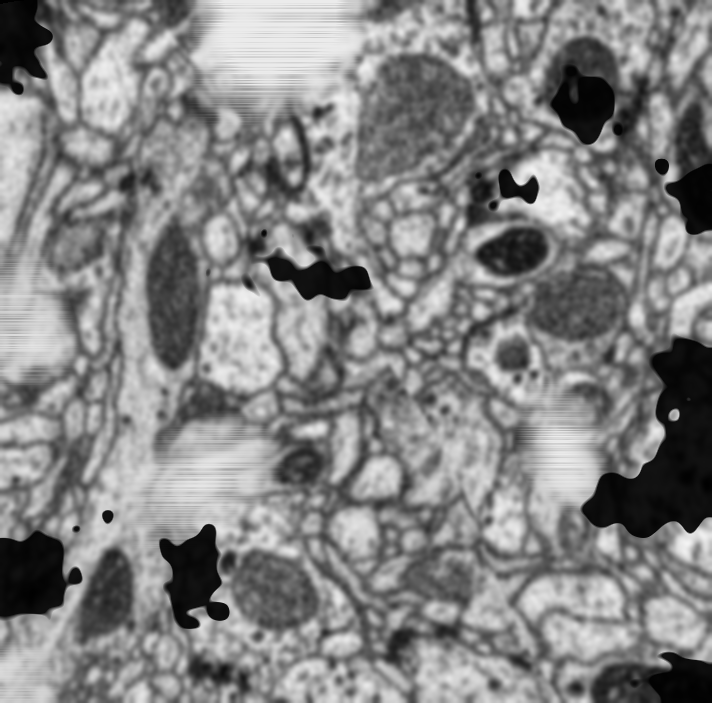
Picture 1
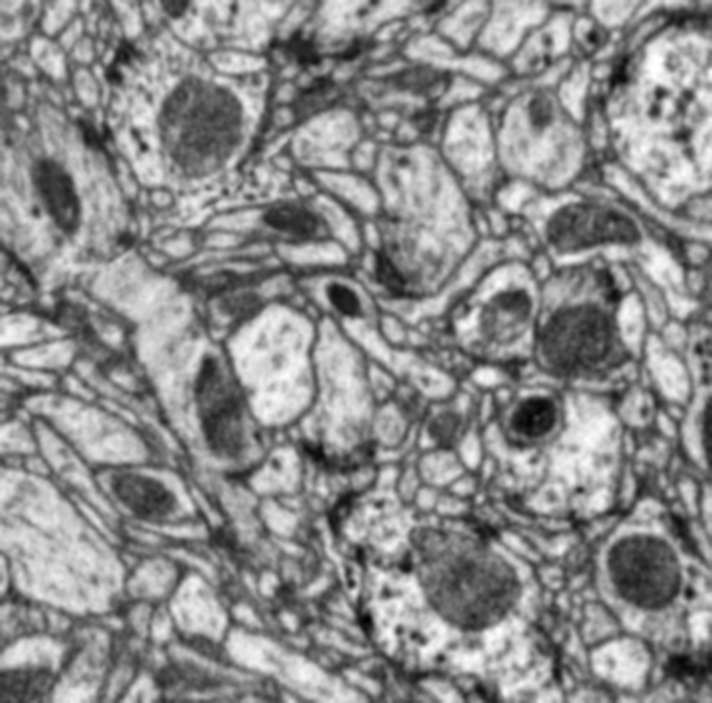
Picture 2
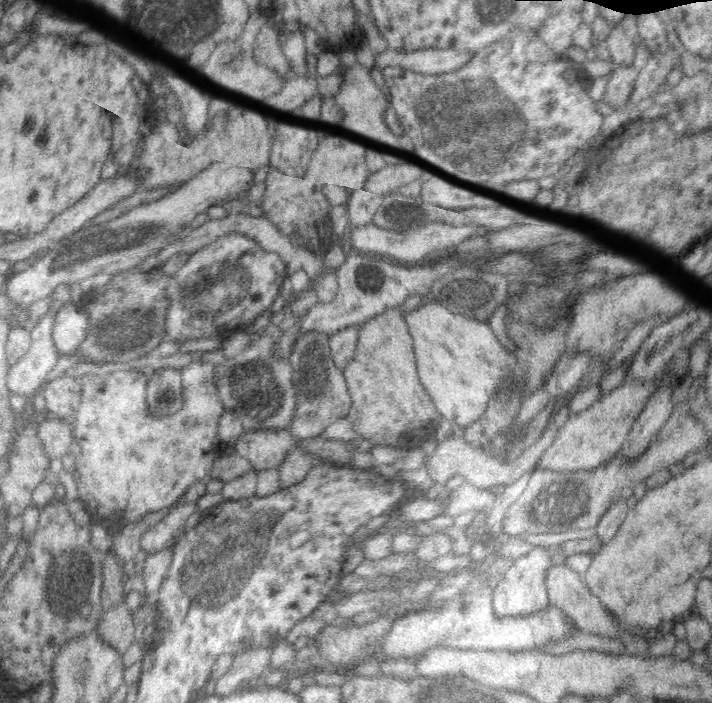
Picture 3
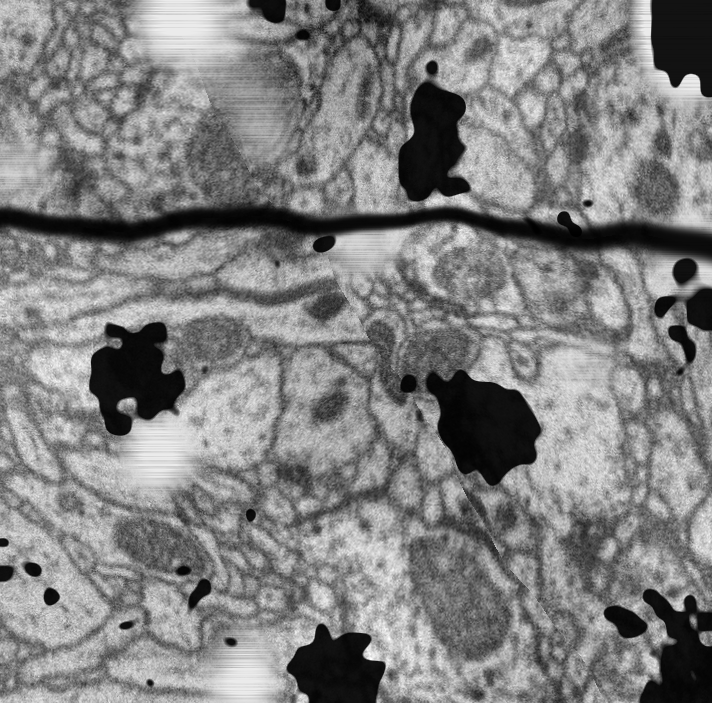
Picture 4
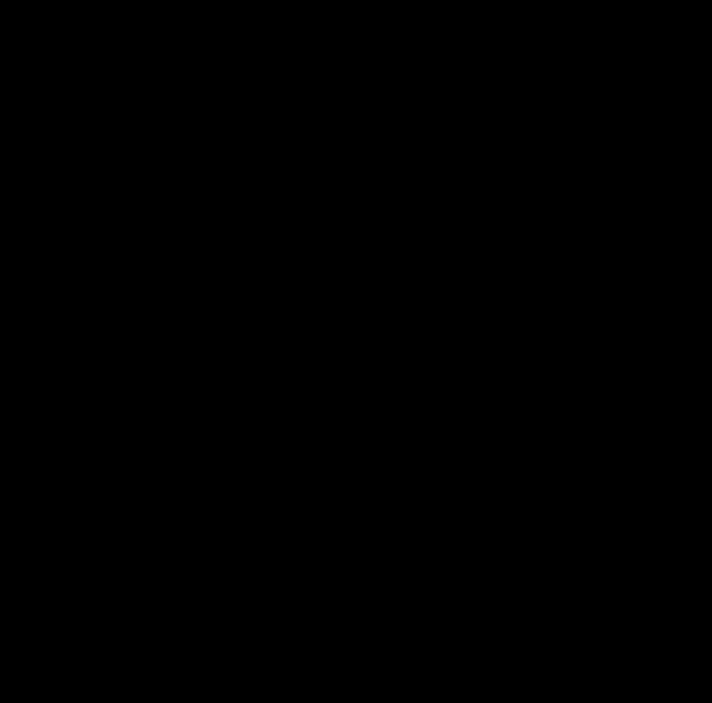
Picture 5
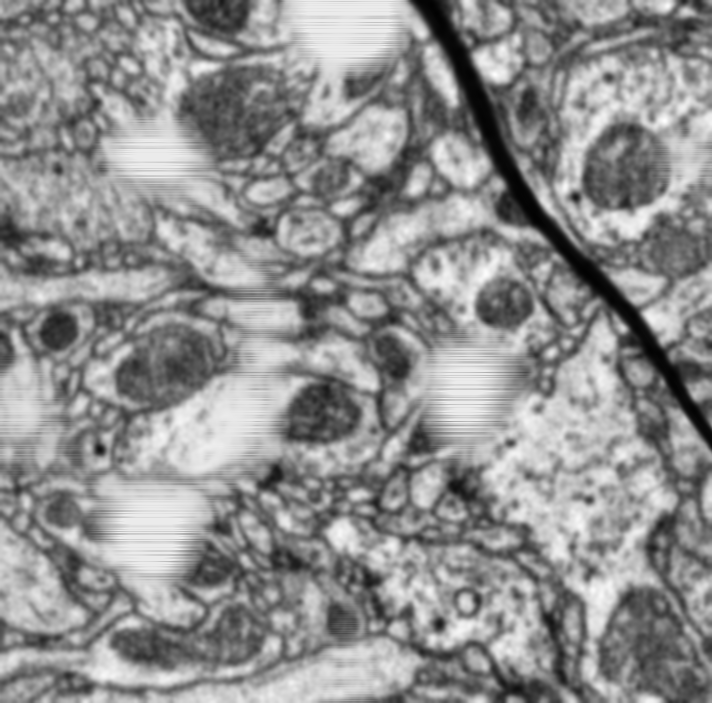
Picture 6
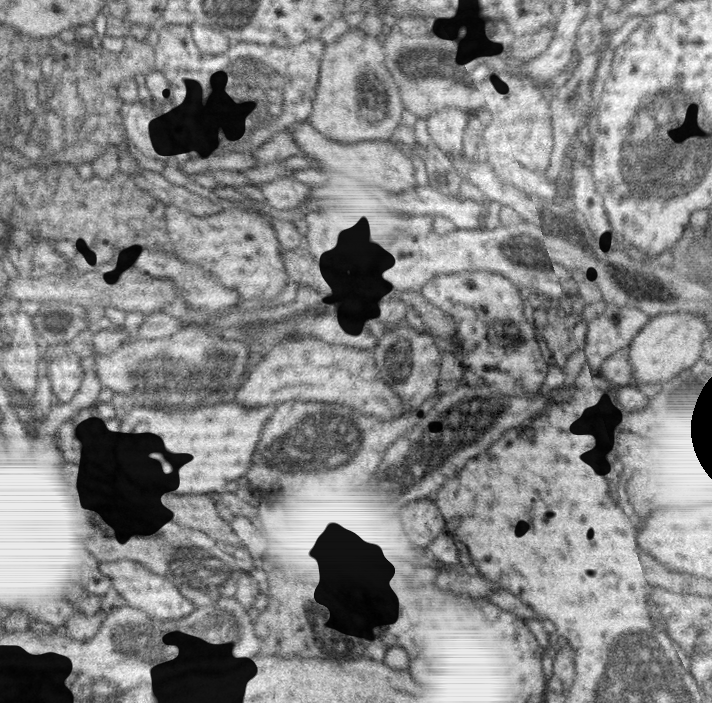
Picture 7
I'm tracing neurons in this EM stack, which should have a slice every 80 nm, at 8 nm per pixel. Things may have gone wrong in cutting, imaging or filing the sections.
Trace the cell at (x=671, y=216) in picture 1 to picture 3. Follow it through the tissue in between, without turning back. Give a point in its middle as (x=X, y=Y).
(x=26, y=378)

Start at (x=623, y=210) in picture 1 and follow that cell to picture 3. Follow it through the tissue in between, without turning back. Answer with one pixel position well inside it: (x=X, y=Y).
(x=62, y=395)

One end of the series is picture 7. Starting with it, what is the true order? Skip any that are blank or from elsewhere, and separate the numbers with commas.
7, 6, 4, 3, 2, 1

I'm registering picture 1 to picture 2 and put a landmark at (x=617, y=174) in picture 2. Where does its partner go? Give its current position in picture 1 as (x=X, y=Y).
(x=624, y=438)

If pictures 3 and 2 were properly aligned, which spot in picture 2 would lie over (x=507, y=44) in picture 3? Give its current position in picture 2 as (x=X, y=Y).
(x=167, y=38)

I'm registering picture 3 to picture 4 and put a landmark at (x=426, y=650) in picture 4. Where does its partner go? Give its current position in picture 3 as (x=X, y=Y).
(x=254, y=591)

